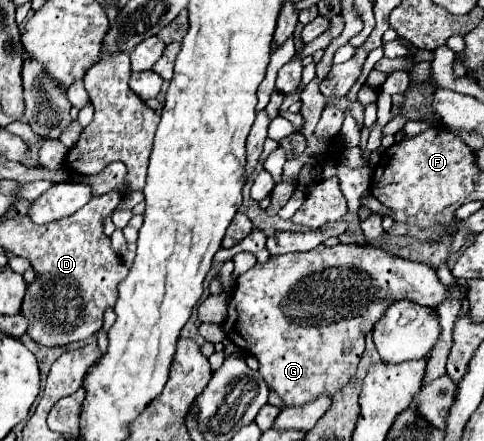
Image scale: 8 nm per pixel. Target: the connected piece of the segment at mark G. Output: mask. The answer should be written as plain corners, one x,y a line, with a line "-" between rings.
322,243
306,253
270,255
266,263
256,263
250,271
242,273
228,299
228,315
222,329
236,347
258,359
258,371
268,387
278,393
286,407
292,407
312,401
318,393
328,393
332,397
350,383
364,353
366,333
394,299
412,299
418,305
436,309
450,293
452,289
424,263
400,259
384,249
368,245
340,243
336,247
326,247

